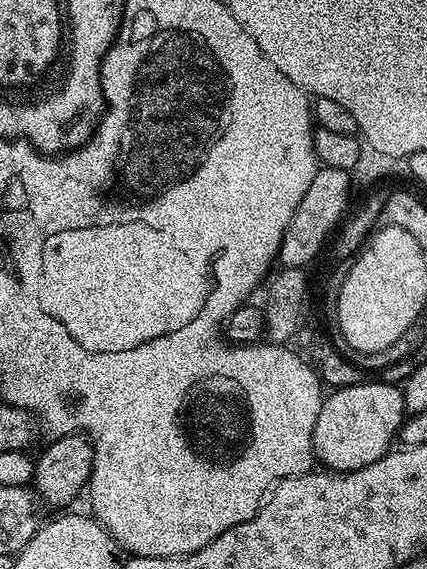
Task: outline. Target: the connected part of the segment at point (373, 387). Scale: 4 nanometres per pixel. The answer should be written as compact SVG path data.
M365 380L356 386L342 386L331 391L332 394L323 399L320 415L314 424L312 437L312 452L321 467L332 472L347 472L357 470L366 464L374 464L383 454L388 453L397 437L398 431L404 425L406 411L404 409L404 391L399 385L391 386L388 382L371 382Z

